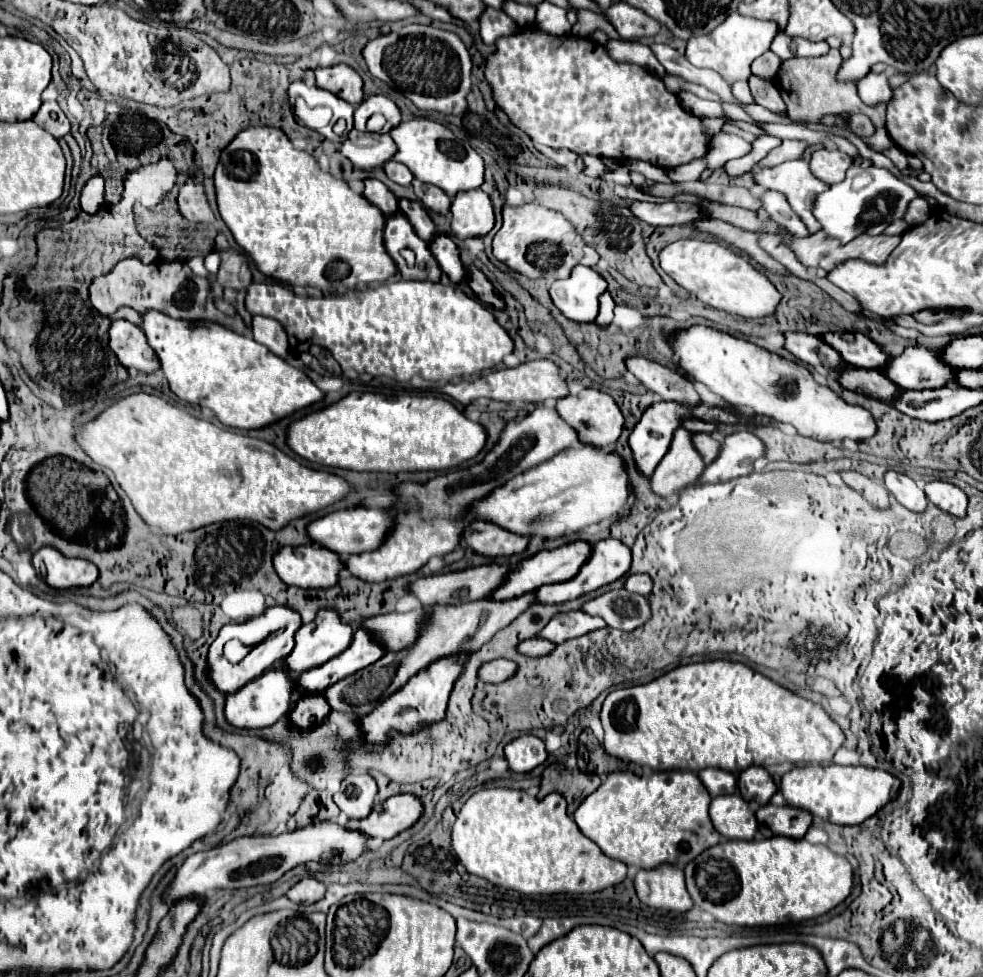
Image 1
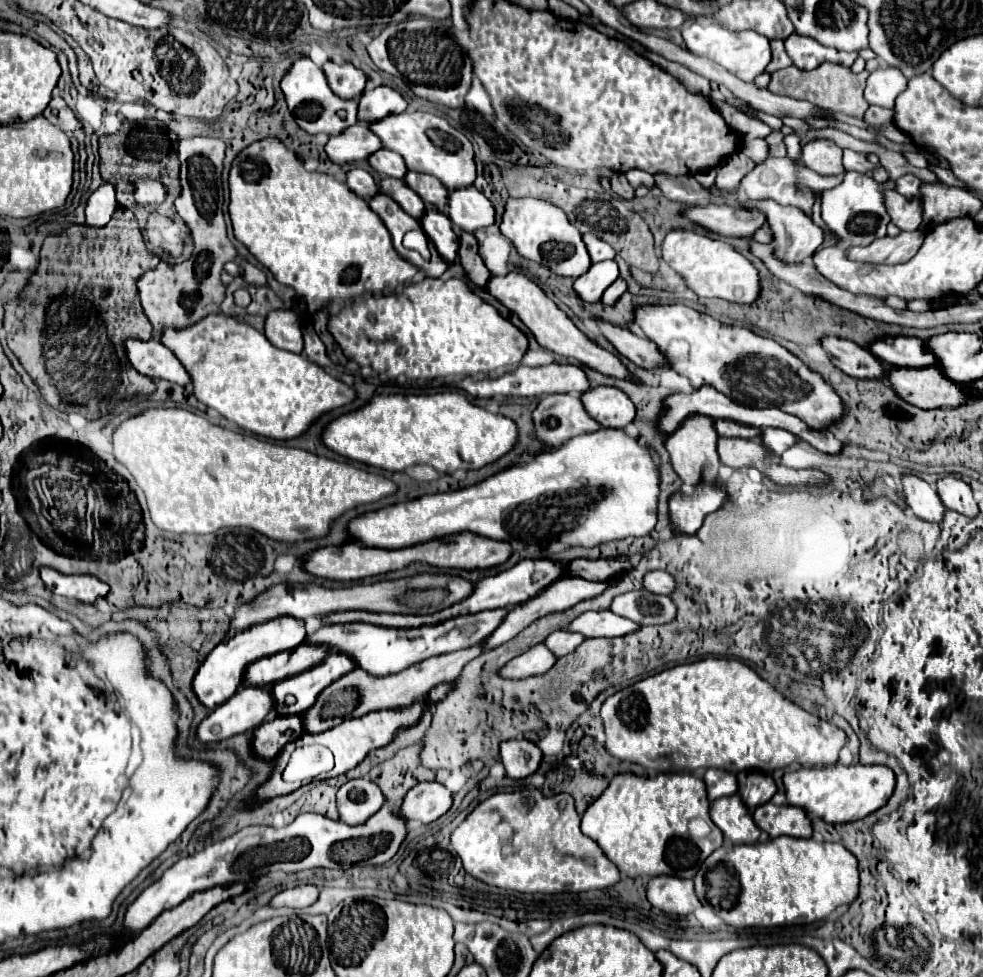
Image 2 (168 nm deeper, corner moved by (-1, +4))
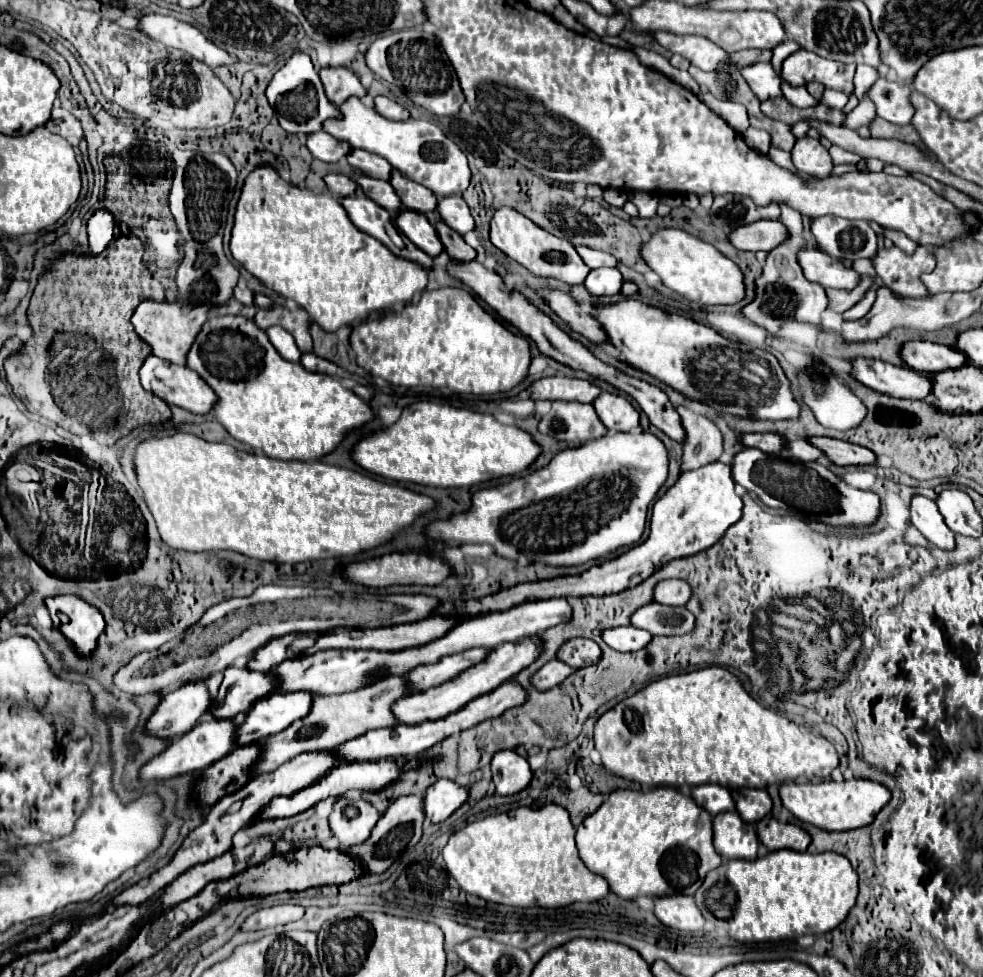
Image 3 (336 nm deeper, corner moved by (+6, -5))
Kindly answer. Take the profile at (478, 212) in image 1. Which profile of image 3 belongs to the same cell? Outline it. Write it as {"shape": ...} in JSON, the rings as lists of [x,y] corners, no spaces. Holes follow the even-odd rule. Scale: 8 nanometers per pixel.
{"shape":[[[461,196],[441,198],[439,206],[437,206],[437,212],[441,214],[443,222],[449,228],[453,228],[455,232],[459,232],[459,234],[465,234],[465,232],[469,232],[469,230],[475,228],[475,222],[471,218],[469,206],[465,204],[465,200]]]}

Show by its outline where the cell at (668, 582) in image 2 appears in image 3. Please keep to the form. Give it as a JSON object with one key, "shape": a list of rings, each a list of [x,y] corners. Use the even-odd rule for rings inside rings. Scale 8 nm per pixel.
{"shape":[[[663,580],[655,588],[655,602],[667,606],[685,606],[691,598],[691,586],[685,580]]]}

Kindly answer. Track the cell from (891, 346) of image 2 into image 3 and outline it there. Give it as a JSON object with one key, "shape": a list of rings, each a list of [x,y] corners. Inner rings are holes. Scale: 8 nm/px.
{"shape":[[[907,342],[901,356],[909,368],[927,374],[961,368],[967,362],[967,356],[953,346],[941,346],[933,342]]]}

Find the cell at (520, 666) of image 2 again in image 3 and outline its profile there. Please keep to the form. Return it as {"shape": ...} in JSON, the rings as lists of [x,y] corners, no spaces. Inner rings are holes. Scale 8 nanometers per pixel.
{"shape":[[[551,660],[547,666],[543,666],[535,676],[533,676],[533,686],[549,690],[559,686],[565,678],[569,678],[571,674],[575,674],[577,668],[571,668],[569,664],[561,662],[561,660]]]}

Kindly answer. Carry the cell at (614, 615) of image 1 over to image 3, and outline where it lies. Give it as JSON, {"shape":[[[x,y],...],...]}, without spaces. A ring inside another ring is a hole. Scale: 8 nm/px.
{"shape":[[[647,604],[631,616],[631,624],[651,632],[653,636],[683,636],[695,630],[695,616],[685,606],[665,606],[665,604]]]}

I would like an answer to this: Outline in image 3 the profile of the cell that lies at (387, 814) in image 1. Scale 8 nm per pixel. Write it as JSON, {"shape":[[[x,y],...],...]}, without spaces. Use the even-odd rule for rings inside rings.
{"shape":[[[437,780],[433,786],[429,786],[425,794],[425,816],[431,822],[443,822],[447,820],[465,800],[469,798],[469,790],[459,786],[453,780]]]}

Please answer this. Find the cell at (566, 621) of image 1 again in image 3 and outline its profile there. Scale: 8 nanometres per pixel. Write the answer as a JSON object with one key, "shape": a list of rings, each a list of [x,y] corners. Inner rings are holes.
{"shape":[[[623,626],[623,628],[611,628],[603,632],[603,640],[607,646],[619,652],[637,652],[645,648],[651,642],[651,634],[647,630],[639,630],[633,626]]]}

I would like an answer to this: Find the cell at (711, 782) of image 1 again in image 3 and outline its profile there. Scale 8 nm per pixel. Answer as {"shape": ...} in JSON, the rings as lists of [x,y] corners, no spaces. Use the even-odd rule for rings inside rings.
{"shape":[[[703,784],[703,786],[695,786],[691,790],[693,800],[705,808],[711,816],[721,814],[721,812],[731,812],[735,810],[735,802],[731,798],[731,790],[723,788],[719,784]]]}

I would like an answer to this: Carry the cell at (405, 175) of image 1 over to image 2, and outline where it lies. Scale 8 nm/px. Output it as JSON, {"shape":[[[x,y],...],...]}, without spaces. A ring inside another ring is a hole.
{"shape":[[[380,149],[376,151],[374,155],[370,155],[368,163],[382,175],[386,177],[394,177],[394,179],[404,179],[408,169],[406,169],[406,163],[404,159],[394,153],[394,151],[388,151],[388,149]]]}

